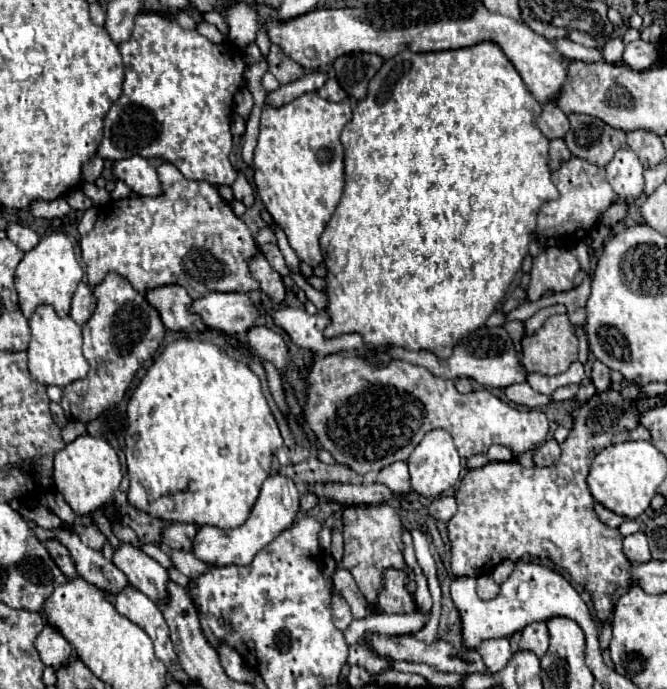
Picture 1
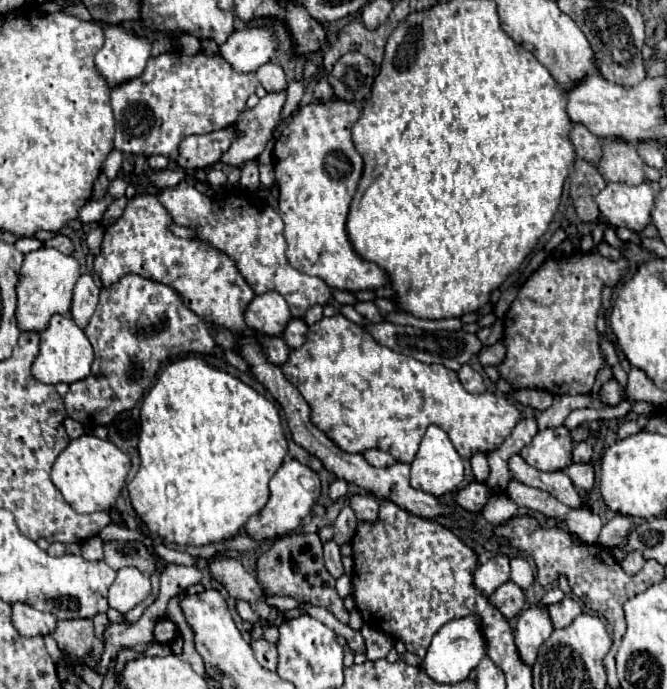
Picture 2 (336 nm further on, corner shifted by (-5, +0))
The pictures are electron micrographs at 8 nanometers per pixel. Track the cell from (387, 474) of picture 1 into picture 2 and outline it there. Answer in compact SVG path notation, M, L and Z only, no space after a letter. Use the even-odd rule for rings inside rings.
M368 450L368 452L364 454L364 458L366 458L372 466L376 466L376 468L386 468L386 466L394 466L394 464L396 464L396 460L392 458L392 454L382 452L382 450Z

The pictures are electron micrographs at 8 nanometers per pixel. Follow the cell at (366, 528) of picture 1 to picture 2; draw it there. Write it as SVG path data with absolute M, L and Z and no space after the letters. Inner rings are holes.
M356 494L350 498L350 506L352 510L356 512L356 518L358 522L370 522L374 524L378 520L378 502L368 496L368 494Z

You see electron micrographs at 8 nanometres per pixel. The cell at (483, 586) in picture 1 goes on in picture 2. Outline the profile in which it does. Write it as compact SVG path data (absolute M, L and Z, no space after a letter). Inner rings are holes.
M506 582L502 584L492 596L490 596L490 604L494 608L498 608L506 618L514 618L520 614L520 610L524 608L524 592L514 584L514 582Z

